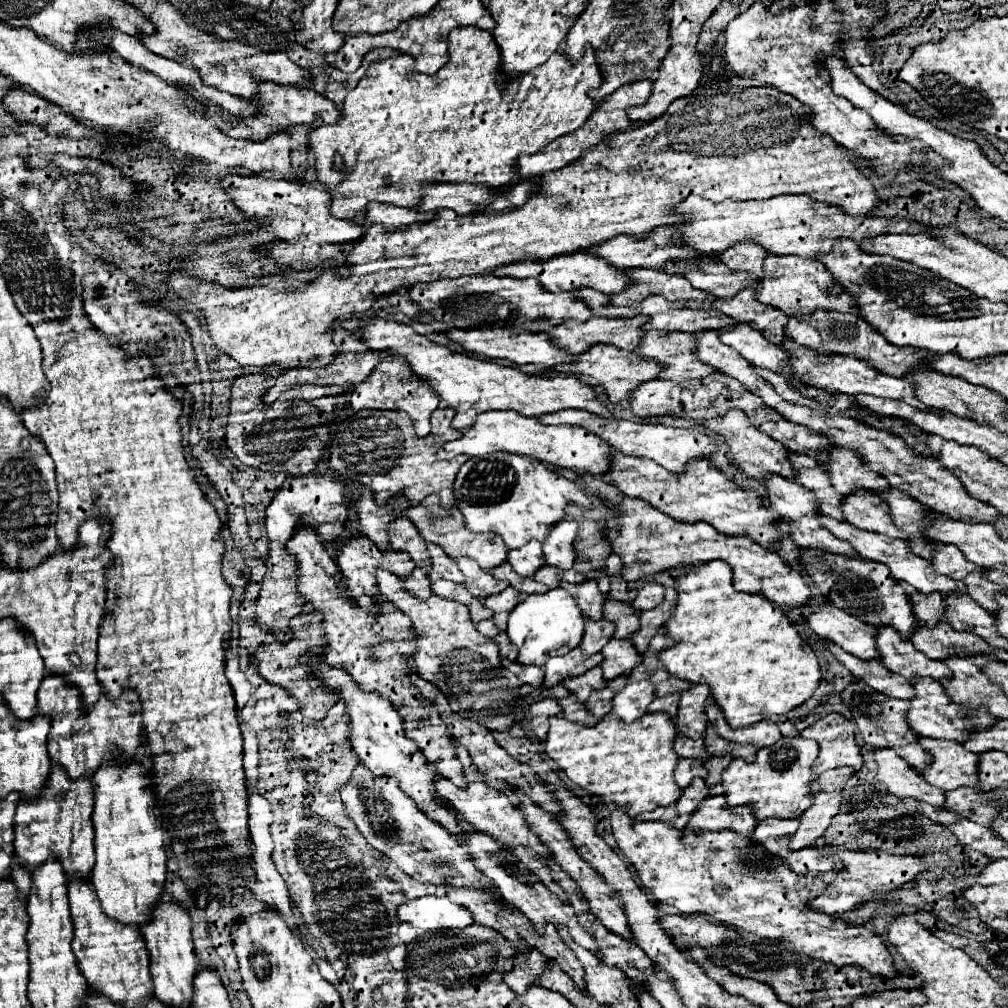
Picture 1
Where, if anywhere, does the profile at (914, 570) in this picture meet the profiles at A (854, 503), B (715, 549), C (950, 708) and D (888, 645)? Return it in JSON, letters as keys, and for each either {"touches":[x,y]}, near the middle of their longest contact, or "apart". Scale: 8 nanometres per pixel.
{"A":{"touches":[876,532]},"B":"apart","C":"apart","D":"apart"}

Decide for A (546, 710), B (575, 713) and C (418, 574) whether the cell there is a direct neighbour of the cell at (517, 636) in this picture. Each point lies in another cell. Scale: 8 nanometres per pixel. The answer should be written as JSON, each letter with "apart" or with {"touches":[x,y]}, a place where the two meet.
{"A":"apart","B":"apart","C":"apart"}

